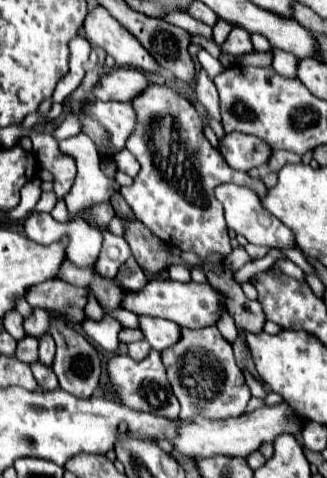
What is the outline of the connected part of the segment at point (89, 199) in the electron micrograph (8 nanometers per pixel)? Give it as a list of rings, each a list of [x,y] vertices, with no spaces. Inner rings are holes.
[[[79,134],[59,142],[59,150],[71,156],[77,164],[77,178],[71,192],[65,196],[69,218],[73,220],[81,210],[107,202],[119,184],[101,172],[101,158],[93,140],[87,134]]]

